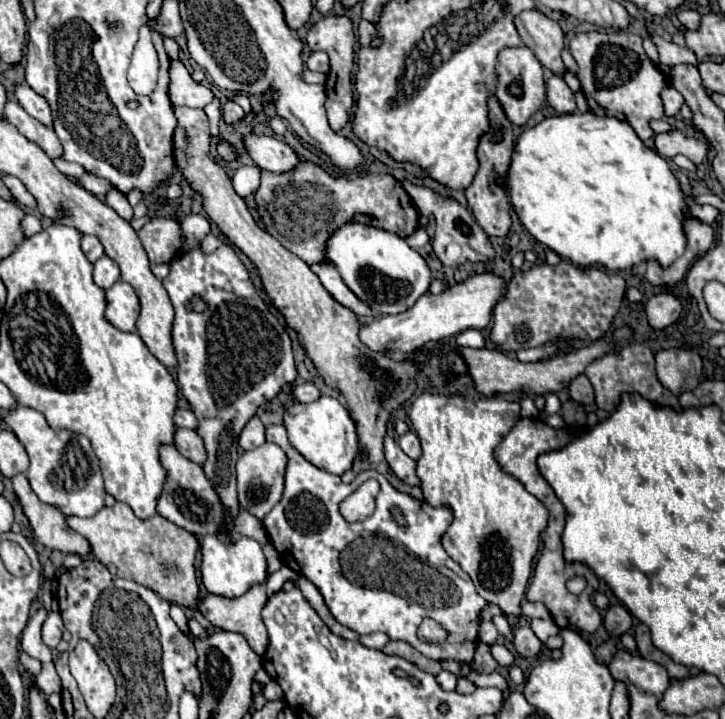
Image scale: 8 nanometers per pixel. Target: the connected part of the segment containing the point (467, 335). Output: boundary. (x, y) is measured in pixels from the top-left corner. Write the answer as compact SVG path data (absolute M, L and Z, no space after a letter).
M478 330L462 332L456 338L456 342L458 342L458 346L464 346L464 348L484 348L486 346L486 340L484 340L484 336Z

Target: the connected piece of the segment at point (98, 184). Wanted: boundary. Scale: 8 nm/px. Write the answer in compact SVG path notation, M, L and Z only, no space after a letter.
M84 174L78 182L80 182L88 192L92 192L92 194L96 194L96 196L106 196L110 190L114 190L114 186L112 186L108 180L98 178L98 176L94 176L94 174Z

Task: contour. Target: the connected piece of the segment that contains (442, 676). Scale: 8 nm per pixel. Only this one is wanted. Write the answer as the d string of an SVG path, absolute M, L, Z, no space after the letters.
M442 670L438 676L436 676L436 682L444 688L444 690L454 690L456 688L456 676L452 674L452 672L448 672L448 670Z

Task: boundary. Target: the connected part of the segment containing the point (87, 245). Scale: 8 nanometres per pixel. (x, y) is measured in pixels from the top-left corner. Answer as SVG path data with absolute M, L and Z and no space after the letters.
M86 234L82 238L82 250L86 252L86 258L90 262L96 262L100 256L104 256L104 246L100 244L100 240L96 236L90 236L90 234Z

